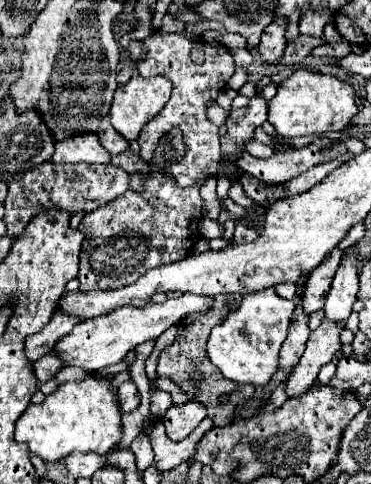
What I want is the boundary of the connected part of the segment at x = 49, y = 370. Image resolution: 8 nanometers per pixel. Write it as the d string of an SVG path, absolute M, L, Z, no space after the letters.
M44 355L40 361L34 363L34 373L36 373L38 381L44 383L44 381L52 379L62 367L66 367L66 363L60 361L60 357L56 357L56 355Z

